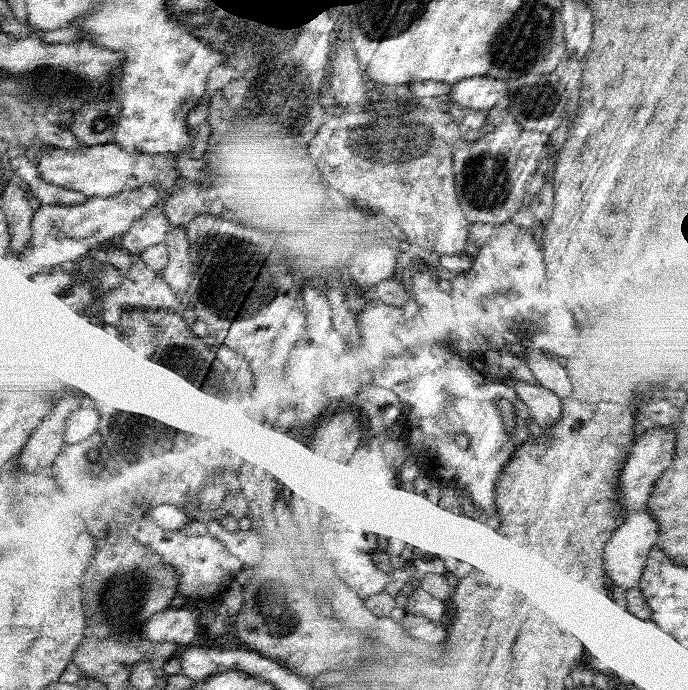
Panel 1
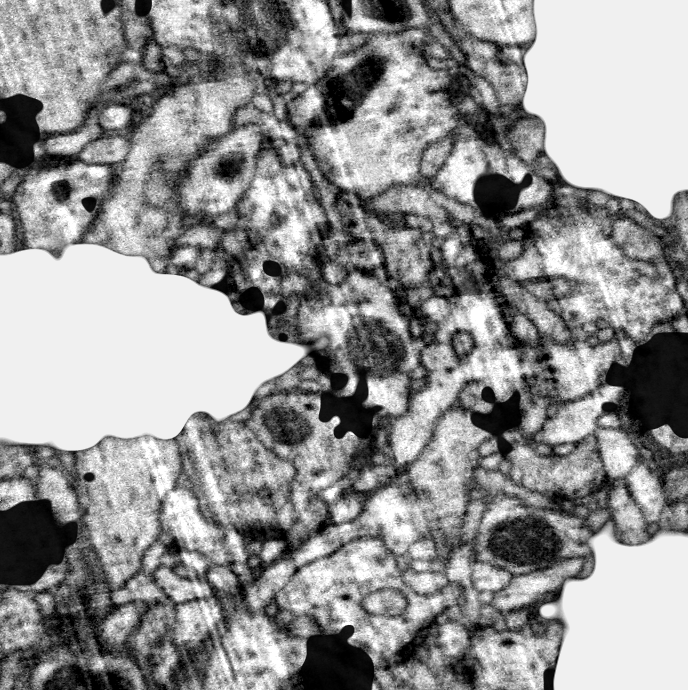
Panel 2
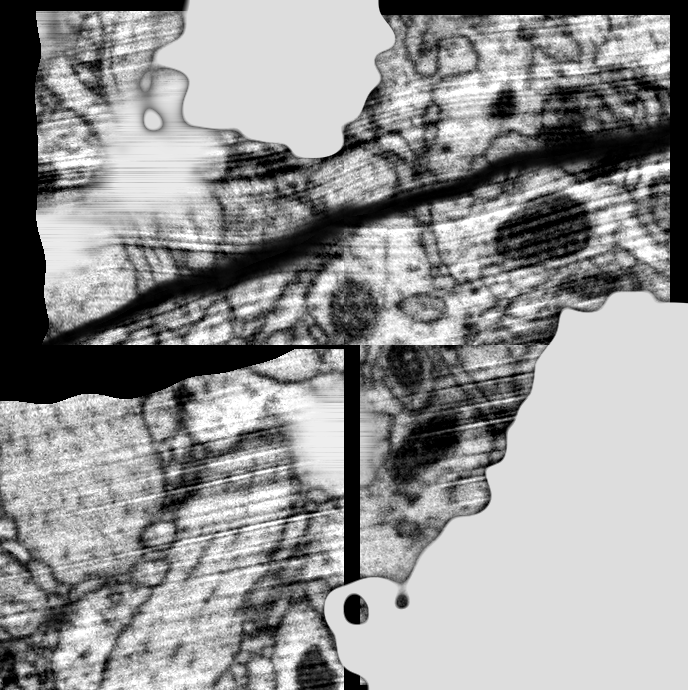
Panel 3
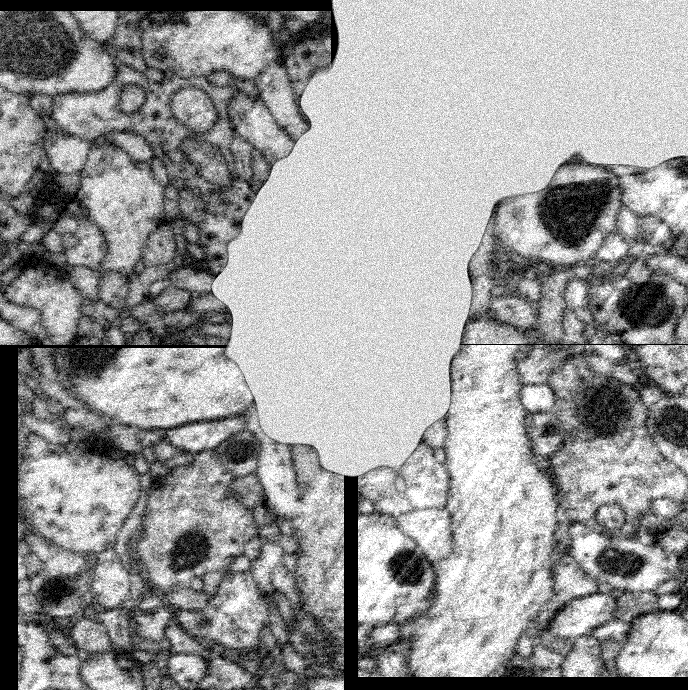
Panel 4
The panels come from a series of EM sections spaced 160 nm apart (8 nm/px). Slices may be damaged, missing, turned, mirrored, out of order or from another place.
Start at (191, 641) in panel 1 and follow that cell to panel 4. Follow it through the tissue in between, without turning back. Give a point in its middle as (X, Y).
(581, 616)

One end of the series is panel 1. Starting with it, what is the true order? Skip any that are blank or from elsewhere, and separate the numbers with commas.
1, 4, 2, 3

